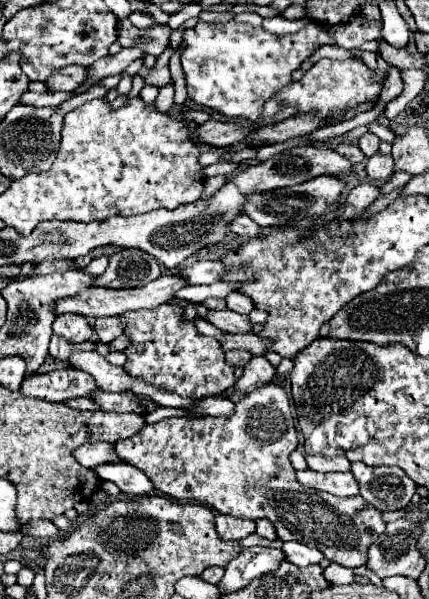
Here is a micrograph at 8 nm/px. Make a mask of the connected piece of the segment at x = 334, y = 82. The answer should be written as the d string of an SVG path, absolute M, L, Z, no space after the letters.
M321 59L315 63L301 81L291 83L283 91L279 91L273 99L265 103L265 115L271 117L279 111L279 99L289 101L293 105L299 105L299 113L307 113L311 109L319 111L321 117L329 115L345 115L347 111L357 109L359 103L363 101L375 101L383 89L383 81L375 81L373 73L369 67L365 67L363 61L359 59L347 59L347 61L333 61L333 59Z

